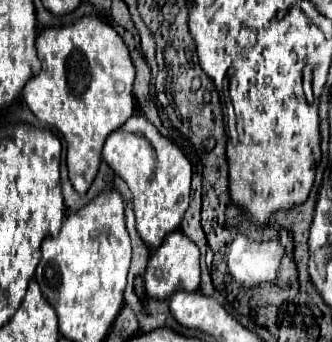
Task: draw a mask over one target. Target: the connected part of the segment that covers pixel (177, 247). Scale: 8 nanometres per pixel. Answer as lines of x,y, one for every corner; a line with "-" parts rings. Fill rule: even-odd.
180,230
170,232
164,238
162,246
156,248
148,260
144,284
146,284
146,294
152,298
160,298
160,300
168,300
176,290
196,292
200,286
200,250
198,246

